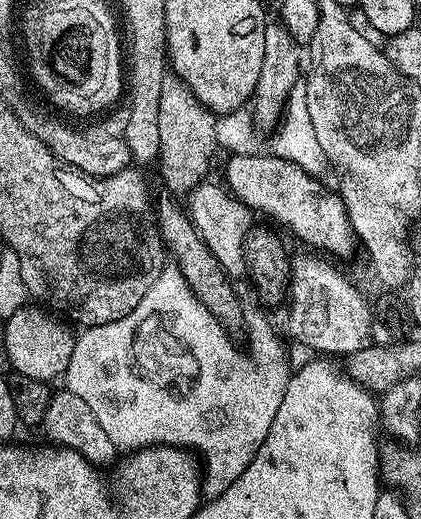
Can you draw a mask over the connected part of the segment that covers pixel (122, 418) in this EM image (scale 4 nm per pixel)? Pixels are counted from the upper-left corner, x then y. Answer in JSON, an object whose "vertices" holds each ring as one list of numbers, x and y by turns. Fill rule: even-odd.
{"vertices":[[167,267,151,291,143,295,139,307,118,321,90,325,76,334,74,353,64,371,63,385,79,395,87,407,91,407,95,419,99,419,99,427,107,431,107,439,111,439,118,450,136,451,148,449,151,445,179,445,182,449,195,451,203,462,204,496,212,499,243,475,263,439,267,439,275,411,279,411,279,403,283,403,285,382,291,376,291,368,287,362,281,361,283,352,274,342,259,339,253,356,240,356,229,347,229,342,219,331,219,347,225,351,229,377,225,391,219,397,217,383,209,381,209,361,205,361,201,331,197,333,195,329,195,333,187,333,193,331,187,329,193,325,205,325,205,329,213,331,209,339,215,337,216,326,205,313,203,303,179,270],[159,315,163,325,169,325,175,335,191,343,201,365,199,383,185,401,177,401,177,395,167,397,163,391,165,387,161,387,165,385,167,369,163,367,159,347,151,345,157,341,153,339,153,331,159,331],[141,359,147,359,147,363,141,363]]}

